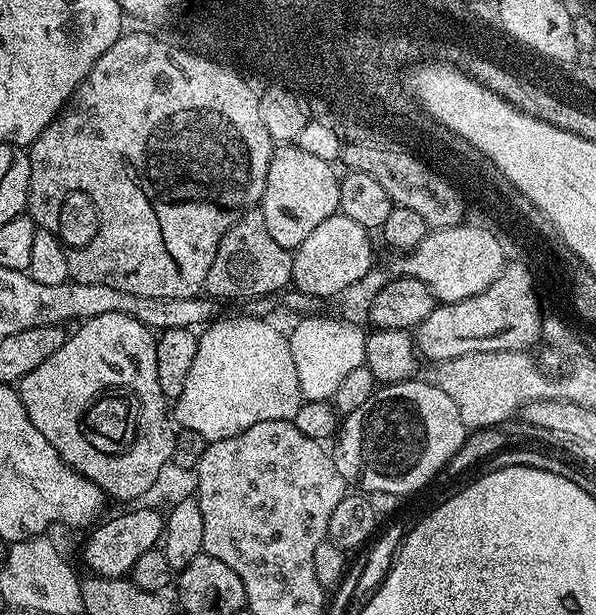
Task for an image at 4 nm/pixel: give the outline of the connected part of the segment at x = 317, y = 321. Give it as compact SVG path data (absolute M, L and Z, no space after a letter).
M313 313L308 317L301 317L293 327L293 332L288 332L289 348L291 349L291 361L295 361L295 373L299 377L299 389L301 398L305 401L332 400L335 389L351 374L354 369L365 366L365 336L363 329L357 323L349 319L332 319L329 315Z

